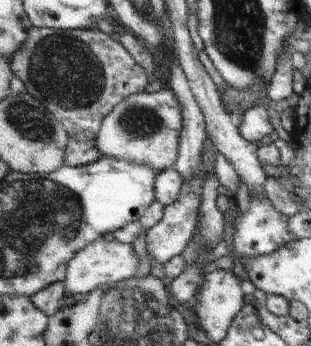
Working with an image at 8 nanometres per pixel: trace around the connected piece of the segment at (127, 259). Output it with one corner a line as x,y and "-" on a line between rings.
116,239
114,241
96,241
86,245
82,251
74,253
74,259
70,259
70,267
66,267
66,279
64,289
70,295
90,295
94,291
98,291
100,287
110,287
114,283
122,283
128,281
130,277
134,277
134,273
138,271
138,255
134,253
132,245
122,245

